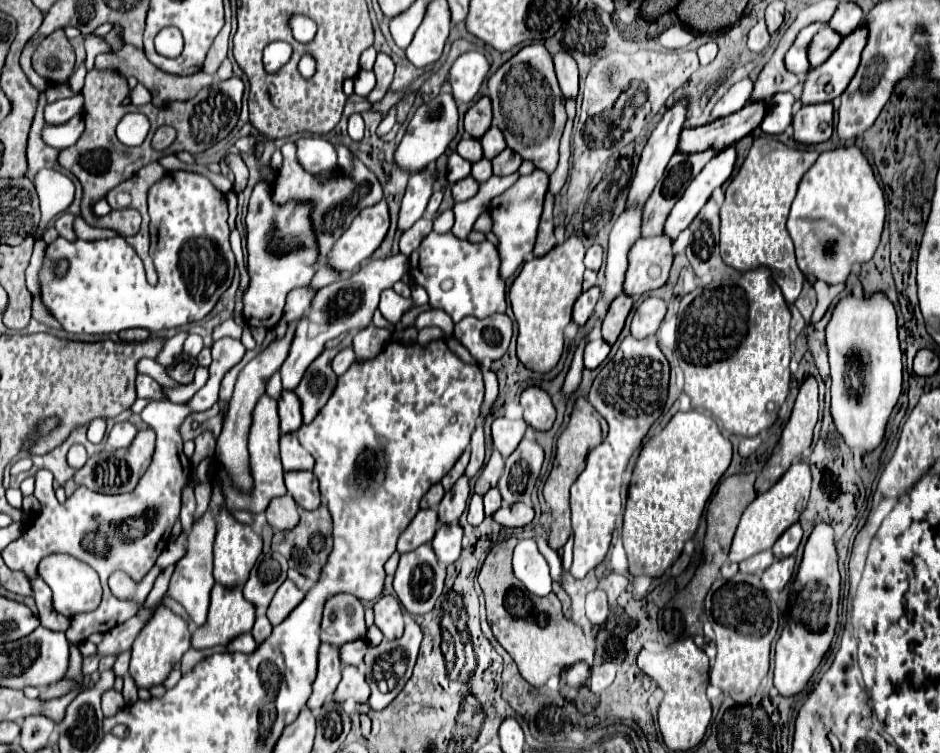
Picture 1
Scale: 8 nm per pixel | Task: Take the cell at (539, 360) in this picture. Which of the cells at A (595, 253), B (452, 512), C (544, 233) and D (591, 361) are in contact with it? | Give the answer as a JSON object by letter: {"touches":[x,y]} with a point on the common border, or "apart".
{"A":{"touches":[584,258]},"B":"apart","C":{"touches":[545,253]},"D":"apart"}

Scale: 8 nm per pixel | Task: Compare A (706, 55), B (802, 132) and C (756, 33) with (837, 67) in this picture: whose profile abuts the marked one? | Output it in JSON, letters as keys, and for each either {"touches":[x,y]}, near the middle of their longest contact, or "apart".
{"A":"apart","B":{"touches":[817,103]},"C":"apart"}

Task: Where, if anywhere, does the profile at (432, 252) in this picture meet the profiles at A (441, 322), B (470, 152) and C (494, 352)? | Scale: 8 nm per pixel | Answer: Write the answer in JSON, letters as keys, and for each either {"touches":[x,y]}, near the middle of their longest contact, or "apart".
{"A":{"touches":[446,313]},"B":"apart","C":{"touches":[479,318]}}

